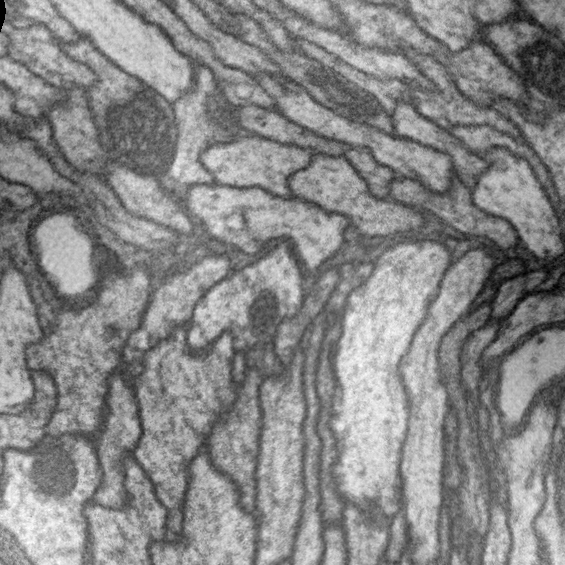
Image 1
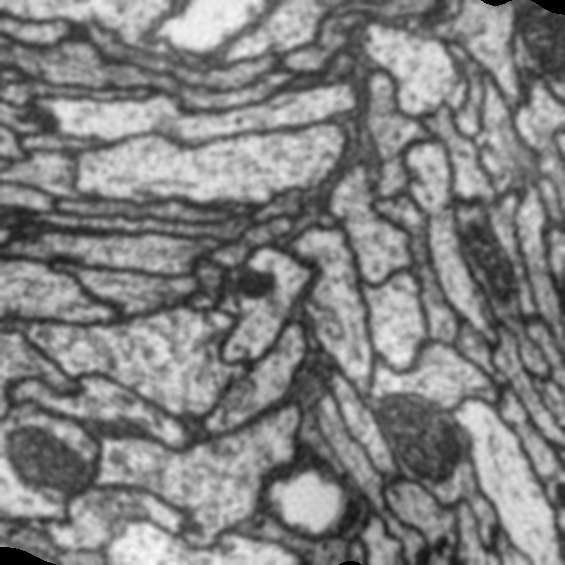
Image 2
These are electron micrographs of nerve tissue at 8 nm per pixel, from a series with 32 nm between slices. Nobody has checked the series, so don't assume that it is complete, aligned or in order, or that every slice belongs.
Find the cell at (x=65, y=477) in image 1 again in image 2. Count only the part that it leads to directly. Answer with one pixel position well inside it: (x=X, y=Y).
(x=21, y=471)

